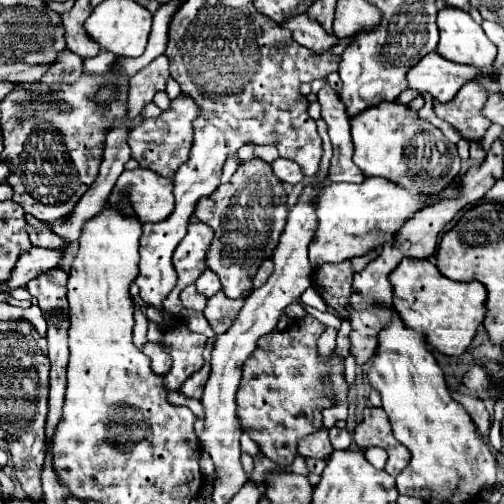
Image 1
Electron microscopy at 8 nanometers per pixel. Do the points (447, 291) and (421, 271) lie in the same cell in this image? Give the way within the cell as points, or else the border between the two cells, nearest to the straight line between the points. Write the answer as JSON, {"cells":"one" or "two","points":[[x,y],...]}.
{"cells":"one","points":[[435,285]]}

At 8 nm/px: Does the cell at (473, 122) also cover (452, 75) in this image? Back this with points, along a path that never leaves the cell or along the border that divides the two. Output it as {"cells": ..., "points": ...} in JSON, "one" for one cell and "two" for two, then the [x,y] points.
{"cells":"two","points":[[434,101],[440,102],[440,104],[450,102],[464,84],[479,78]]}

